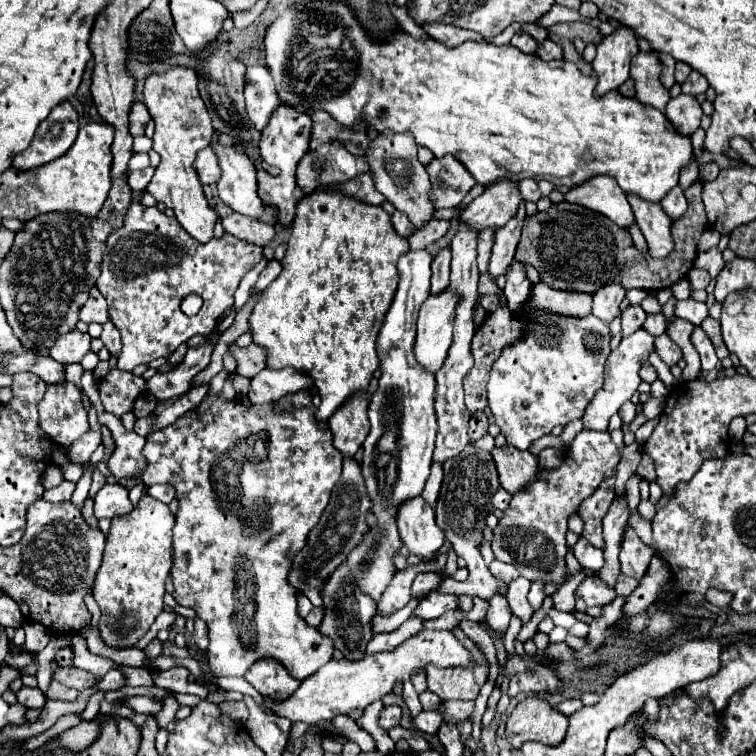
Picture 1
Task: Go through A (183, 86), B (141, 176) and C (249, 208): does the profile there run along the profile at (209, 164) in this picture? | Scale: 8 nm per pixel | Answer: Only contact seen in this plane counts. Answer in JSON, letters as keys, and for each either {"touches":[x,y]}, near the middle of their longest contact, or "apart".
{"A":{"touches":[193,166]},"B":"apart","C":{"touches":[217,163]}}

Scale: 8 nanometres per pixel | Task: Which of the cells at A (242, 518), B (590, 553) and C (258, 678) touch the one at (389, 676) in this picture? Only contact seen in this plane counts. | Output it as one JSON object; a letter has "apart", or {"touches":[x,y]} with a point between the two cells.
{"A":{"touches":[317,670]},"B":"apart","C":{"touches":[272,698]}}

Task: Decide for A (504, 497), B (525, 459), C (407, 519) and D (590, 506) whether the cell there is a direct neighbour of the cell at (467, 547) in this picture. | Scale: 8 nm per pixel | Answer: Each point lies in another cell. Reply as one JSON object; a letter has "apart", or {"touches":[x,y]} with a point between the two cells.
{"A":{"touches":[491,497]},"B":{"touches":[495,468]},"C":{"touches":[437,524]},"D":"apart"}

